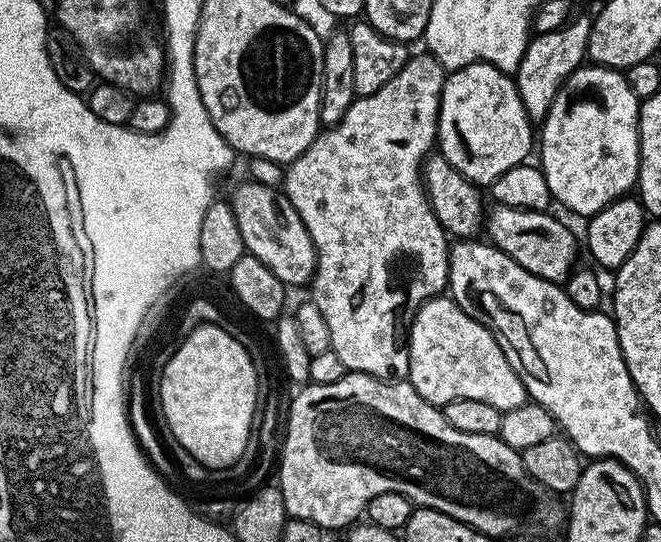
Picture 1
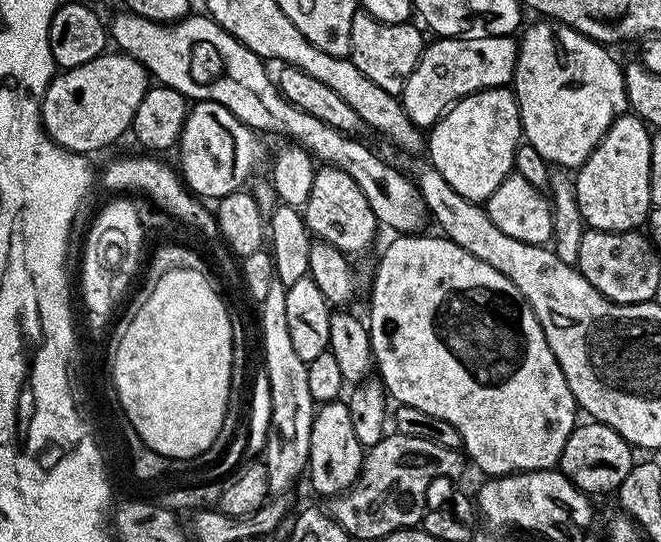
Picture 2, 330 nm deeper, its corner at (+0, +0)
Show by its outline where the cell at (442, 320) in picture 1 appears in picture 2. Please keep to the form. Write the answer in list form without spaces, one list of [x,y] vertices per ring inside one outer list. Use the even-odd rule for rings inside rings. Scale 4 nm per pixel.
[[[400,234],[384,248],[380,261],[376,264],[376,277],[372,280],[372,301],[368,304],[368,336],[372,339],[372,359],[378,379],[384,385],[387,395],[397,405],[405,404],[423,410],[426,414],[434,414],[434,418],[443,418],[450,422],[454,430],[458,430],[460,443],[467,459],[477,464],[488,478],[508,476],[512,472],[538,472],[559,465],[560,455],[566,446],[566,438],[570,438],[572,429],[578,423],[578,405],[574,394],[570,394],[570,386],[566,386],[566,378],[562,374],[562,366],[558,366],[558,358],[550,350],[546,342],[546,334],[534,314],[534,310],[526,302],[524,295],[494,266],[486,266],[474,254],[462,250],[443,234],[424,236],[425,234]]]

